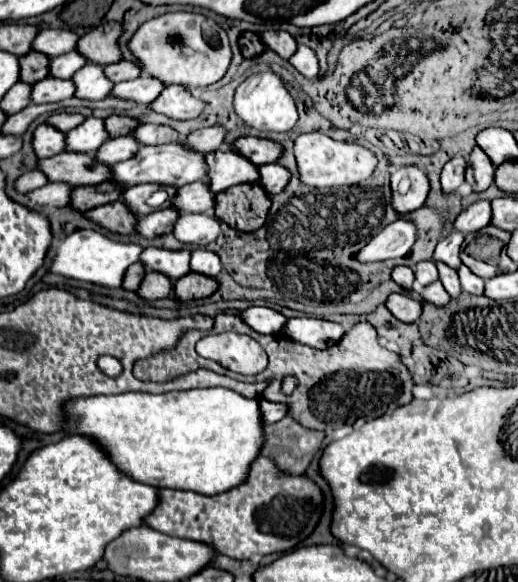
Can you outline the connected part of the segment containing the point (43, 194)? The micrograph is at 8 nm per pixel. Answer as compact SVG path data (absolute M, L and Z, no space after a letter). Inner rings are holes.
M46 183L44 187L28 193L30 203L36 205L52 205L52 207L66 207L72 199L72 189L68 183Z

